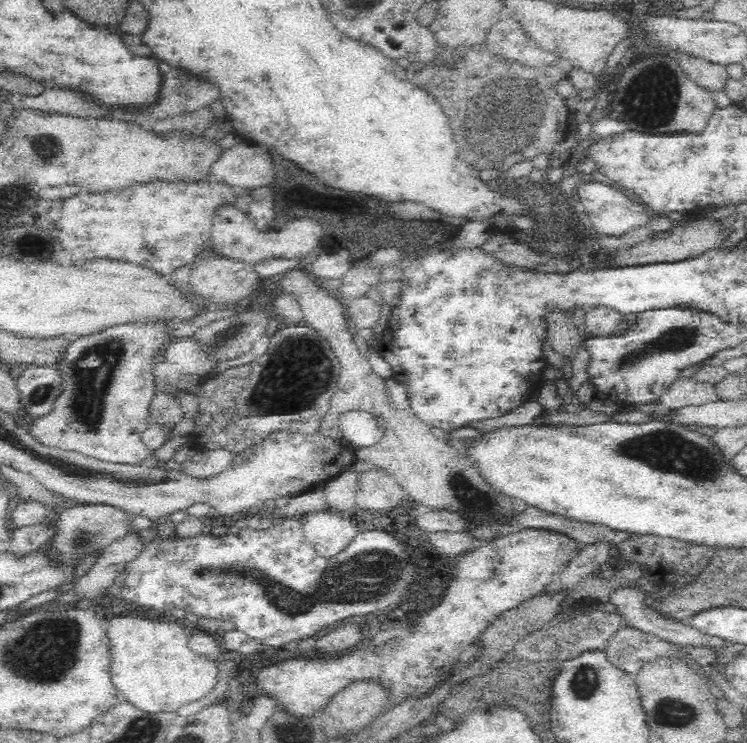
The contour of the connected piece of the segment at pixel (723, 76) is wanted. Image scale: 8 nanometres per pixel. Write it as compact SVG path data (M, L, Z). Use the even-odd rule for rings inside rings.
M677 54L675 57L688 79L692 80L699 88L709 93L724 92L726 82L730 78L726 66L706 62L702 59L677 56Z

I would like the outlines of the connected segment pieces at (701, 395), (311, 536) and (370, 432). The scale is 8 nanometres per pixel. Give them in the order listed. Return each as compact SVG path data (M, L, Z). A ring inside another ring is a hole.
M680 376L666 388L659 400L659 407L676 410L718 401L719 397L714 384Z
M335 511L313 512L301 518L302 534L319 555L339 554L357 535L349 517Z
M349 411L338 420L339 430L354 448L366 449L381 442L380 427L374 416L364 411Z

